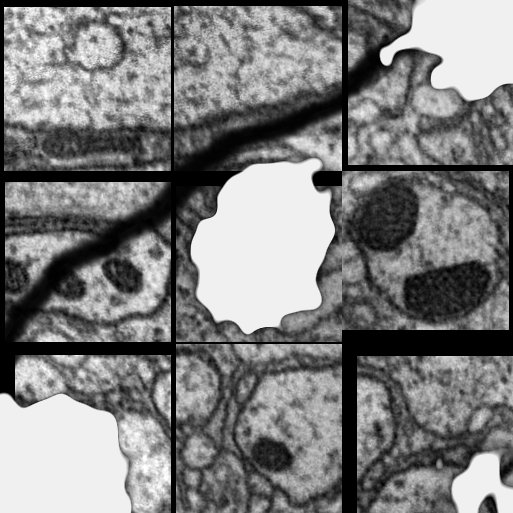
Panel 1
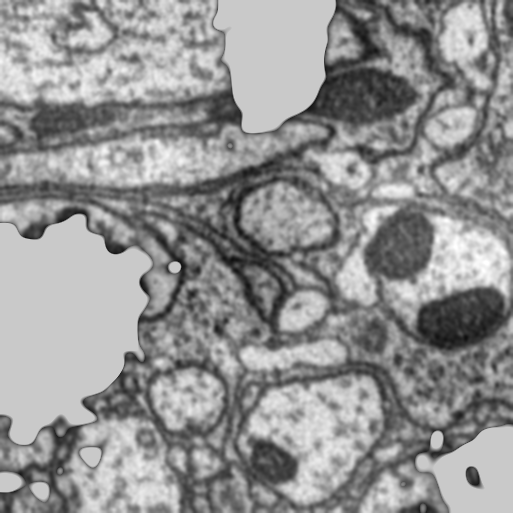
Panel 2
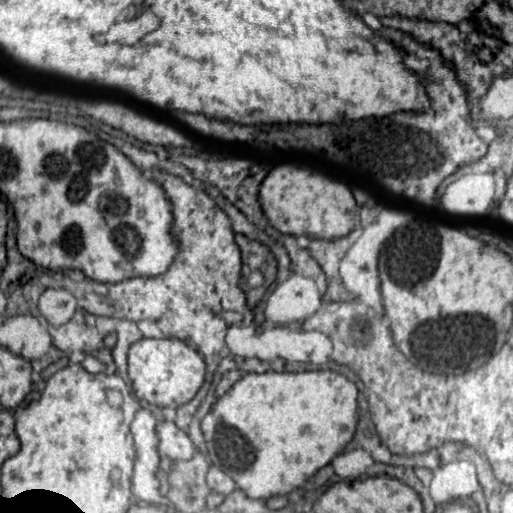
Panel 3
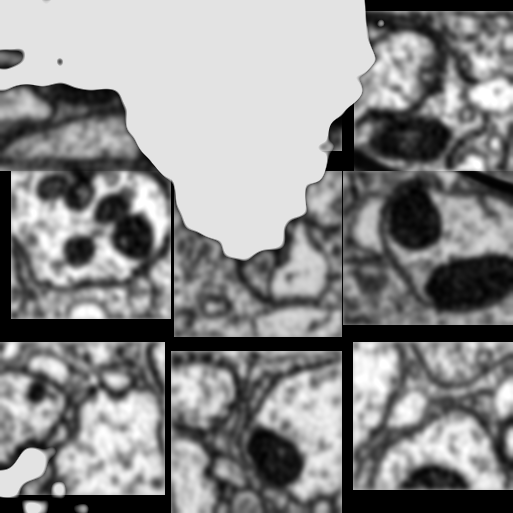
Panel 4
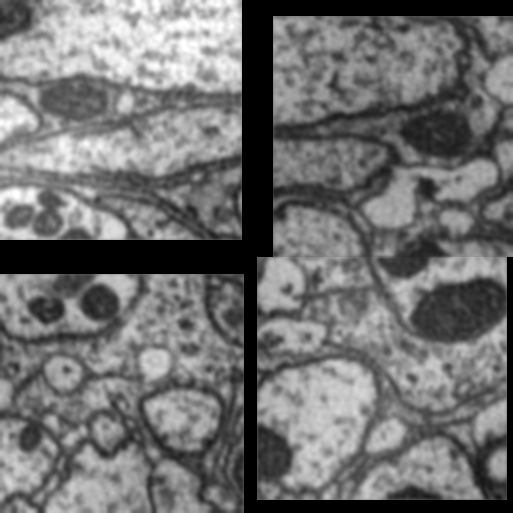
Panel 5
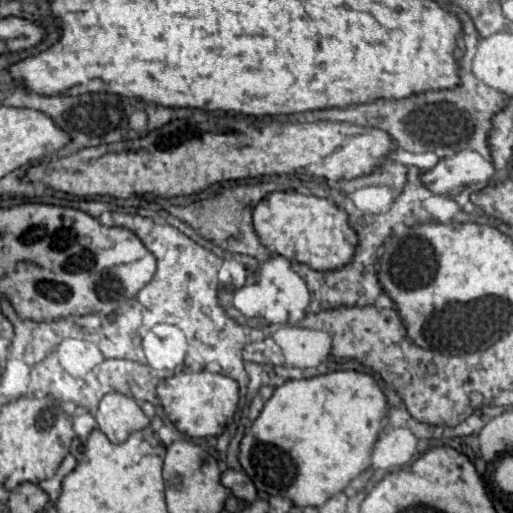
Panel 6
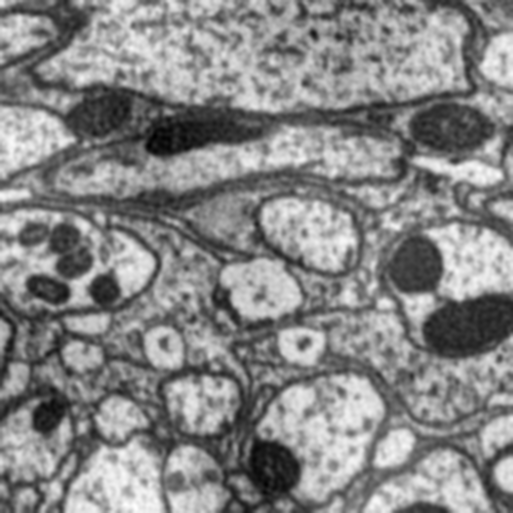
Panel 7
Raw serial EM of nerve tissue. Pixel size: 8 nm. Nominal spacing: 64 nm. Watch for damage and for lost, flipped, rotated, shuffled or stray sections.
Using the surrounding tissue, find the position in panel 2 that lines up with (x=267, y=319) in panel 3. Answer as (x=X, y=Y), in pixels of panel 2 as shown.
(x=277, y=331)

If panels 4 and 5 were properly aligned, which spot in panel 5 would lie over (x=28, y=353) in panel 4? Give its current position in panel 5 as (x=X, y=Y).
(x=18, y=401)

